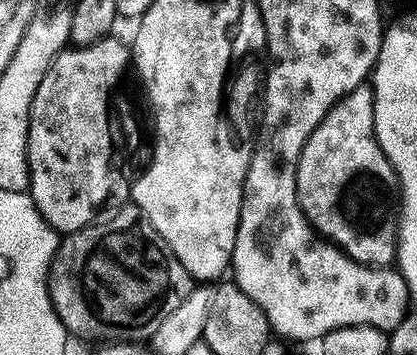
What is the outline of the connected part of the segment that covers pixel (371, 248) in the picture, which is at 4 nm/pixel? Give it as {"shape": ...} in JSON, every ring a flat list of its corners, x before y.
{"shape":[[364,83,336,104,309,135,296,167,296,199,319,237,338,246,360,265,387,267,396,260,401,220,401,186,395,168,375,138,375,91]]}

